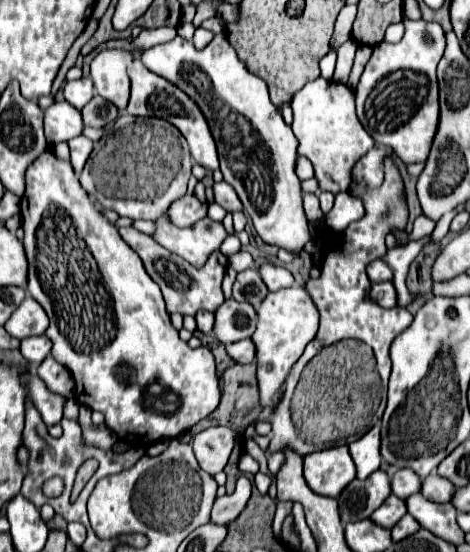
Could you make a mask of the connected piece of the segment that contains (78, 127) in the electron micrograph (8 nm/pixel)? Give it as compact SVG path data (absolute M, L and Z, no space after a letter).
M58 100L44 110L44 132L48 144L58 144L82 136L82 130L84 122L80 110L70 106L66 100Z

